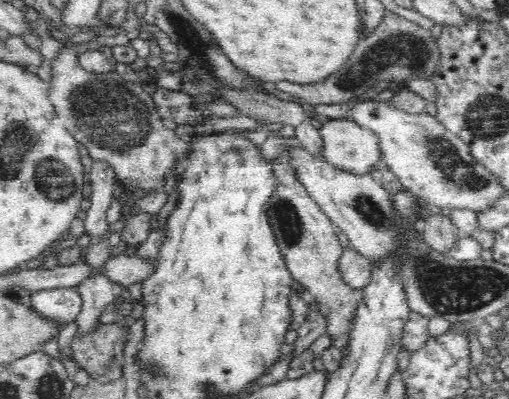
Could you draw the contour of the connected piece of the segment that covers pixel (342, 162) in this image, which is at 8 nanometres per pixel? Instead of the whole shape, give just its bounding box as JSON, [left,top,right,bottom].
[320,119,382,176]

